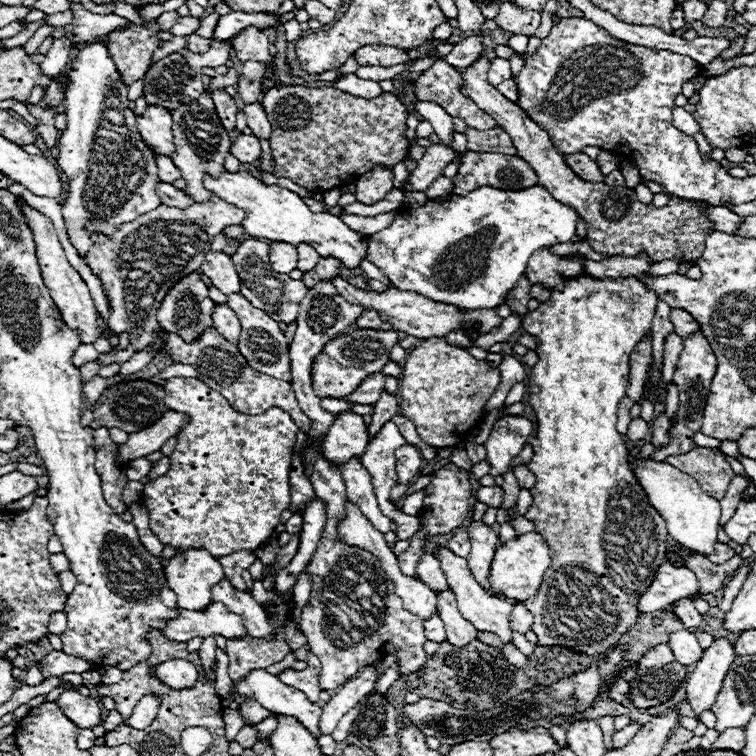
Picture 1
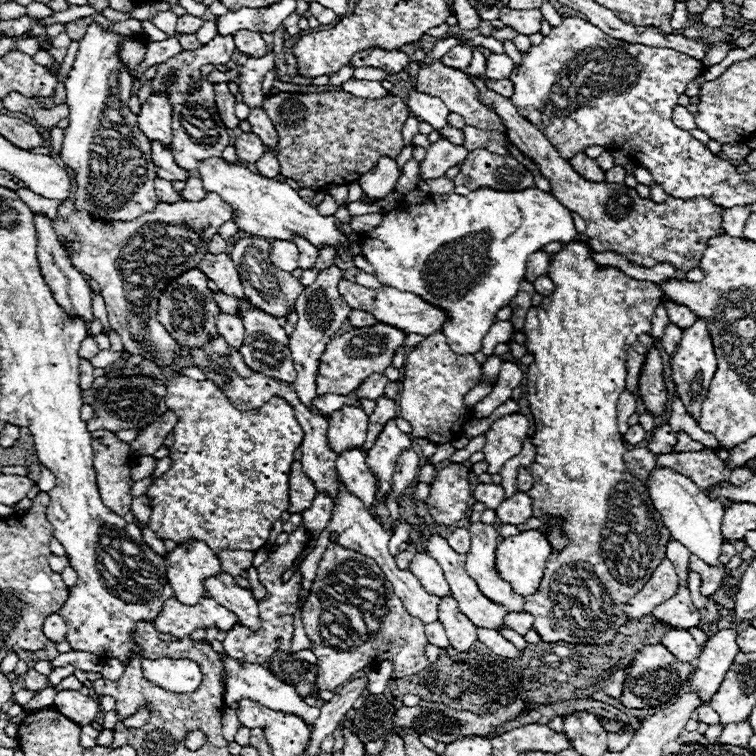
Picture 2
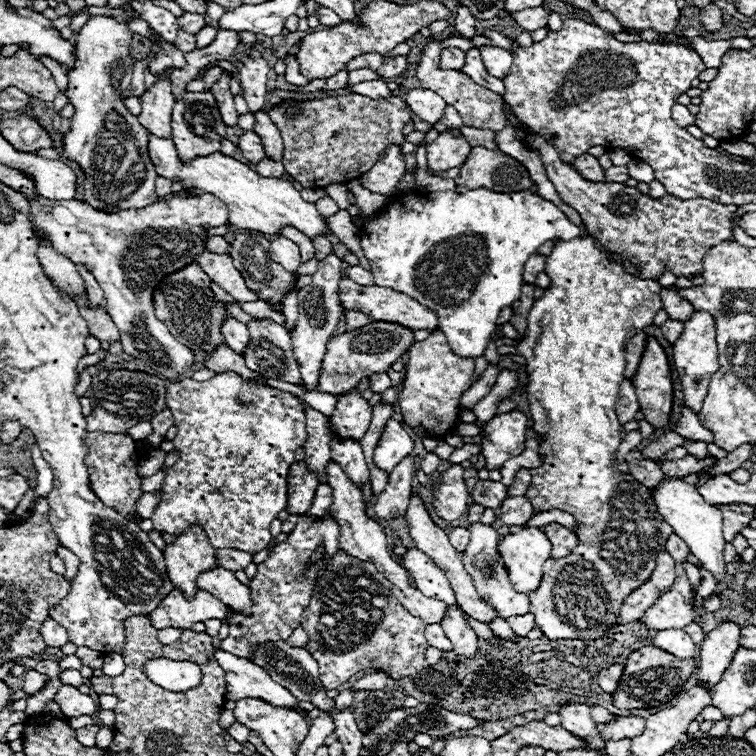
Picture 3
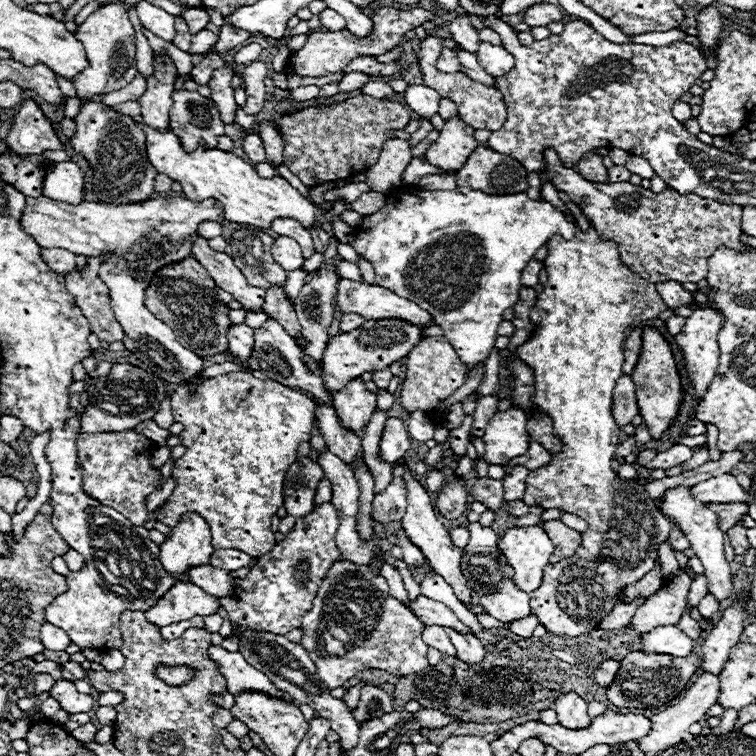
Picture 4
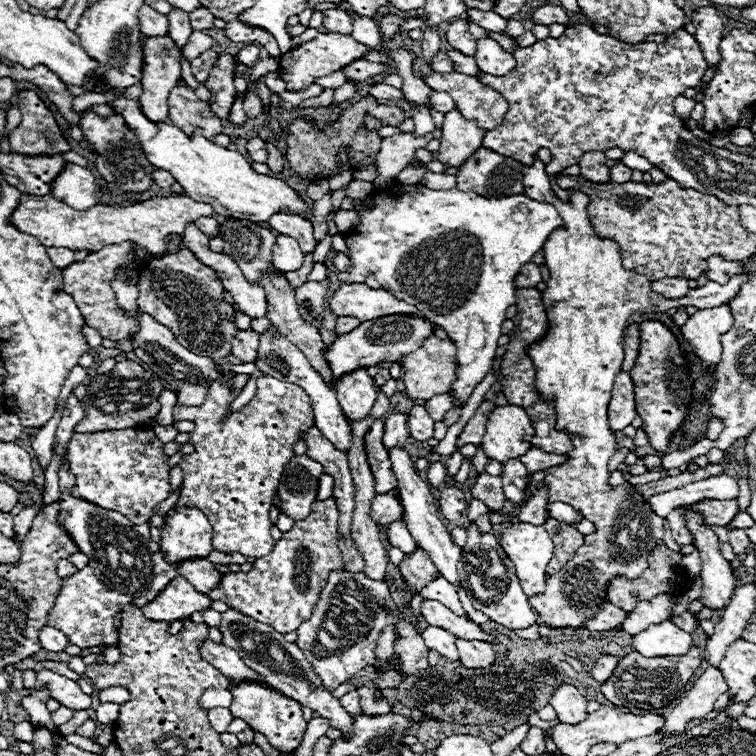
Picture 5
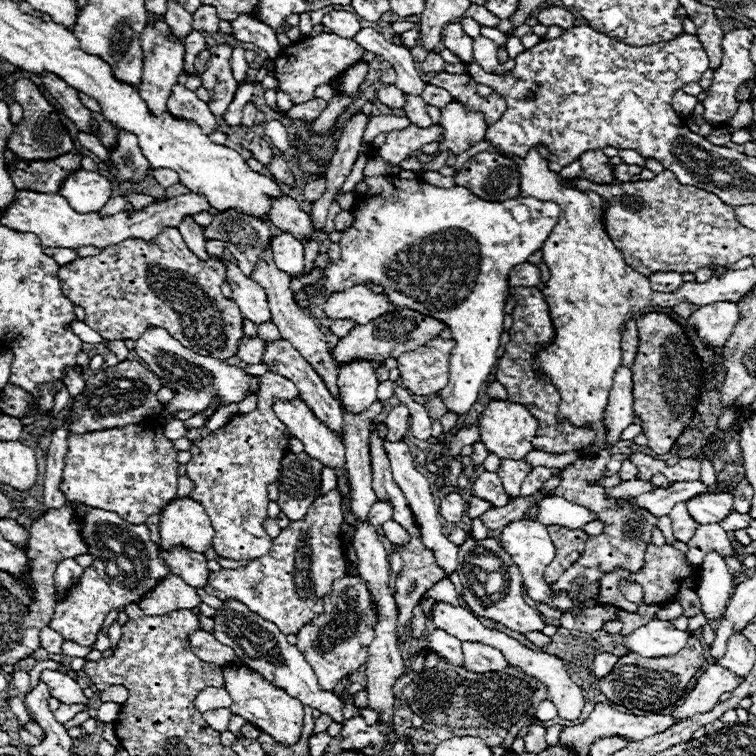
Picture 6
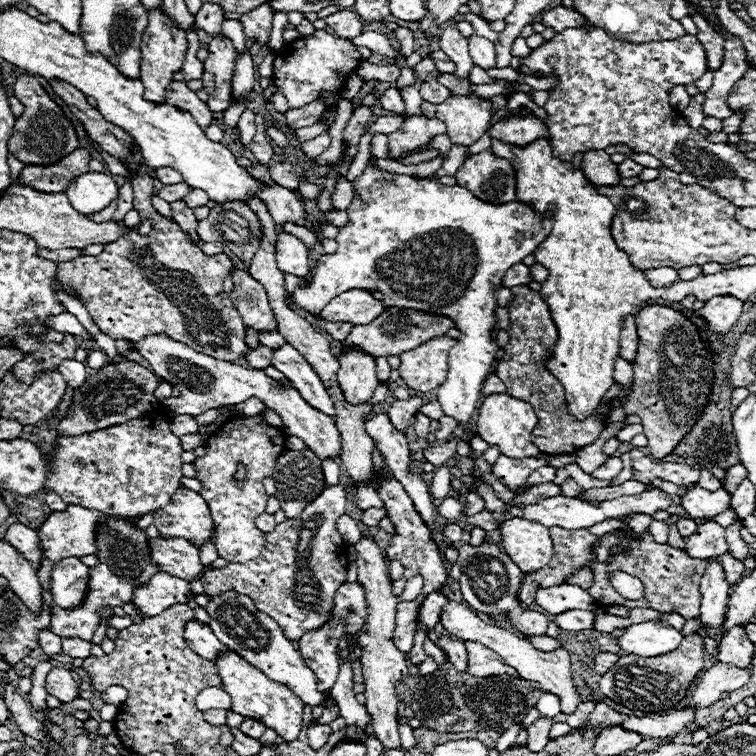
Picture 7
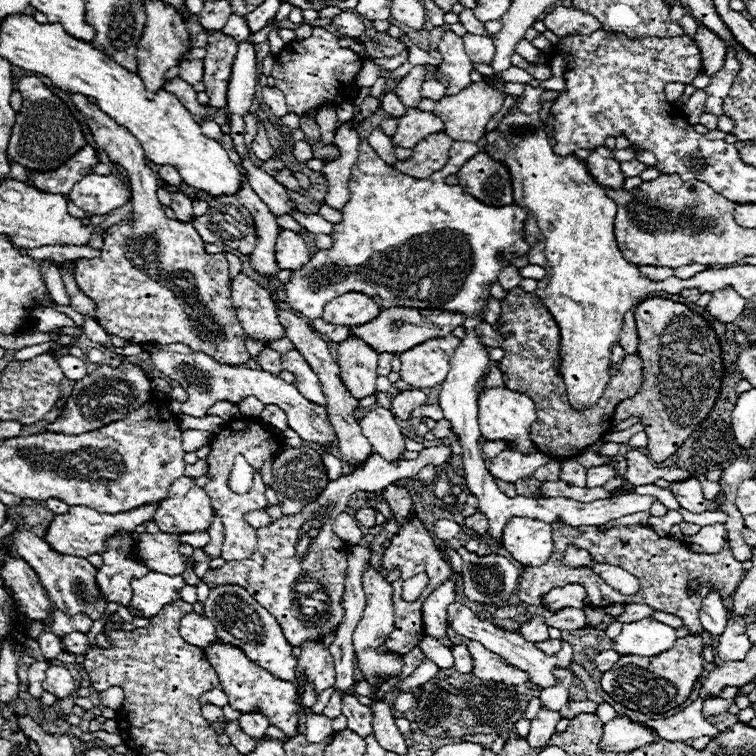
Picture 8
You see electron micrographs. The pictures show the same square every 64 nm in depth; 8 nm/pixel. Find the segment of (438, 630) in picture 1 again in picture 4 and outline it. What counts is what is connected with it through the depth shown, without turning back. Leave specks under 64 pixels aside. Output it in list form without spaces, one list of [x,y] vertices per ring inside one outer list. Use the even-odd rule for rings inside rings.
[[[426,626],[422,638],[430,648],[440,650],[444,656],[456,656],[456,648],[450,642],[450,638],[442,626]]]

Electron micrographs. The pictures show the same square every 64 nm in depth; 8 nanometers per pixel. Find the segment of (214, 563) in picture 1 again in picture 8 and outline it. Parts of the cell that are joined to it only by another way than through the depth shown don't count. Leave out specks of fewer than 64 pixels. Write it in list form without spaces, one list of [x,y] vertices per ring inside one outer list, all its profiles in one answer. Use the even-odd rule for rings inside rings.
[[[182,476],[178,482],[174,482],[168,490],[168,498],[164,498],[154,514],[154,522],[158,528],[166,534],[186,534],[186,532],[198,532],[198,530],[208,530],[210,520],[214,516],[214,510],[210,506],[210,498],[202,486],[194,484],[194,478]]]

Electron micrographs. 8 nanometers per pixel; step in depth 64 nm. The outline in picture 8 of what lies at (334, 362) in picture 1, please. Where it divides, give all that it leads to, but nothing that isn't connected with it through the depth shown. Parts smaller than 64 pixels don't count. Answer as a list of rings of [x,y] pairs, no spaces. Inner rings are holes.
[[[386,308],[372,322],[352,330],[354,336],[368,342],[376,352],[394,352],[400,354],[426,342],[430,338],[440,338],[450,334],[456,326],[462,326],[464,314],[450,314],[448,310],[414,310],[414,308]]]

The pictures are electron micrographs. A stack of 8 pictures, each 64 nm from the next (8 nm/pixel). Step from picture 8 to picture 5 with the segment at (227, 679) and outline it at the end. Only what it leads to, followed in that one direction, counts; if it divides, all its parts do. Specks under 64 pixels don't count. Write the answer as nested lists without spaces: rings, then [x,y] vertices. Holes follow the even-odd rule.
[[[238,682],[228,686],[234,702],[230,706],[230,712],[234,718],[244,718],[252,730],[264,734],[272,746],[280,752],[292,752],[300,746],[304,732],[306,732],[306,720],[302,718],[302,704],[280,694],[278,690],[258,684],[258,682]]]

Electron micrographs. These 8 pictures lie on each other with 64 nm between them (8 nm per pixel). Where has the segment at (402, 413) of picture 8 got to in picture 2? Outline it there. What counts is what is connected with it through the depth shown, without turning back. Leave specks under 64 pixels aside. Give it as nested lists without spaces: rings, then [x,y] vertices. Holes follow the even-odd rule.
[[[394,420],[386,422],[382,434],[378,436],[374,448],[366,454],[366,464],[370,466],[372,474],[380,480],[378,482],[378,492],[376,498],[380,502],[384,502],[384,496],[390,490],[390,482],[392,482],[392,472],[394,466],[398,462],[398,456],[402,454],[402,450],[412,448],[412,440],[408,434],[404,434]]]

